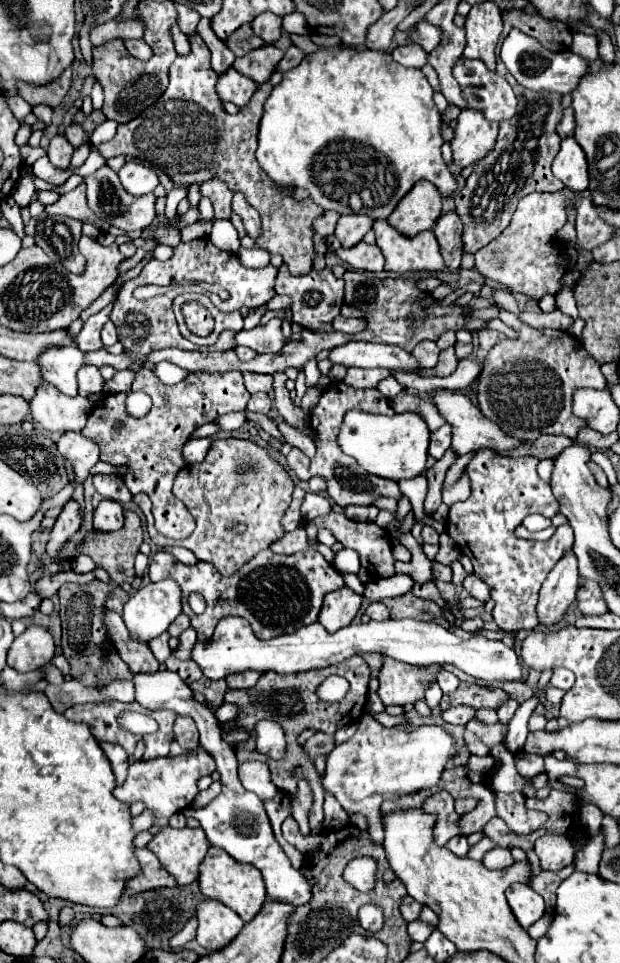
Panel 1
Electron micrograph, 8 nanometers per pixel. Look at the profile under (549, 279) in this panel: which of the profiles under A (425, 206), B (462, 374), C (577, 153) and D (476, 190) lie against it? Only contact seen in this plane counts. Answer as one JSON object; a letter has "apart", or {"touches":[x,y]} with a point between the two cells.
{"A":"apart","B":"apart","C":{"touches":[574,189]},"D":{"touches":[515,210]}}

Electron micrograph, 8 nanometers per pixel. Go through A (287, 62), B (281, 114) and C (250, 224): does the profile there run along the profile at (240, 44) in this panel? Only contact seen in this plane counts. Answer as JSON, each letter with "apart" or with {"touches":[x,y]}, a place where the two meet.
{"A":"apart","B":"apart","C":"apart"}

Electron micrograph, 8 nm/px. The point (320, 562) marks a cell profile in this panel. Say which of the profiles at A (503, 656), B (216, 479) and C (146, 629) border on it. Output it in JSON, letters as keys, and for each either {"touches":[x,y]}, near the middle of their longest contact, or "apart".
{"A":{"touches":[253,630]},"B":{"touches":[238,571]},"C":{"touches":[179,587]}}

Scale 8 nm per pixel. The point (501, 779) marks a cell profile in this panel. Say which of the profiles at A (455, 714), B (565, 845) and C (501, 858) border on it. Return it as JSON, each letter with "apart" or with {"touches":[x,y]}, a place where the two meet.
{"A":"apart","B":"apart","C":"apart"}

